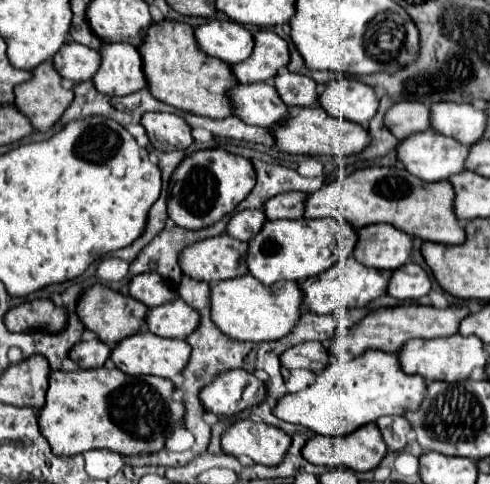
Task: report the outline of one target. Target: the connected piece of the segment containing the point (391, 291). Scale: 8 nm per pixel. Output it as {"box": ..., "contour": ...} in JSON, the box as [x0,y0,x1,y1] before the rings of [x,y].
{"box":[387,263,431,299],"contour":[[[405,263],[399,271],[393,271],[387,295],[395,299],[421,299],[431,291],[431,277],[417,263]]]}

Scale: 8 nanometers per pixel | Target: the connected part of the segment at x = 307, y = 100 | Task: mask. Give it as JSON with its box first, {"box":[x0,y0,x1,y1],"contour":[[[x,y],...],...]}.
{"box":[273,71,319,107],"contour":[[[281,71],[273,79],[273,85],[279,93],[279,97],[289,105],[289,107],[313,107],[319,103],[319,93],[315,89],[315,81],[311,77],[291,73],[291,71]]]}

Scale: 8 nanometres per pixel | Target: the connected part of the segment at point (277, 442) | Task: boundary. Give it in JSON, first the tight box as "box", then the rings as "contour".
{"box":[221,419,291,467],"contour":[[[243,419],[227,429],[221,445],[227,455],[247,455],[255,463],[275,467],[275,463],[281,463],[283,455],[287,455],[287,447],[291,447],[291,437],[279,427]]]}

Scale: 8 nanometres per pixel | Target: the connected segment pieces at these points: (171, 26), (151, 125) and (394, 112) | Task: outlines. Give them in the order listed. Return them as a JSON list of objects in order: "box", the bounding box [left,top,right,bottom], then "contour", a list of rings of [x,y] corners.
[{"box":[139,21,237,119],"contour":[[[161,21],[147,31],[145,43],[139,47],[143,57],[149,91],[155,99],[209,119],[225,119],[235,115],[229,89],[237,85],[237,79],[229,63],[223,63],[211,55],[203,55],[195,43],[195,31],[187,23]]]},{"box":[141,113,191,151],"contour":[[[145,113],[141,125],[147,129],[151,145],[159,151],[185,151],[191,143],[191,127],[173,113]]]},{"box":[385,101,431,139],"contour":[[[403,101],[393,105],[385,115],[385,125],[397,139],[407,139],[413,133],[423,133],[431,129],[431,109],[423,103]]]}]

